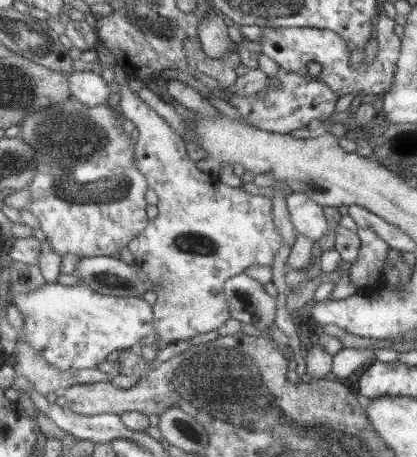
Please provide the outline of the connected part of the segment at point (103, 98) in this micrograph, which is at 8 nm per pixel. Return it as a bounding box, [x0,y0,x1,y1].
[66,71,109,106]

